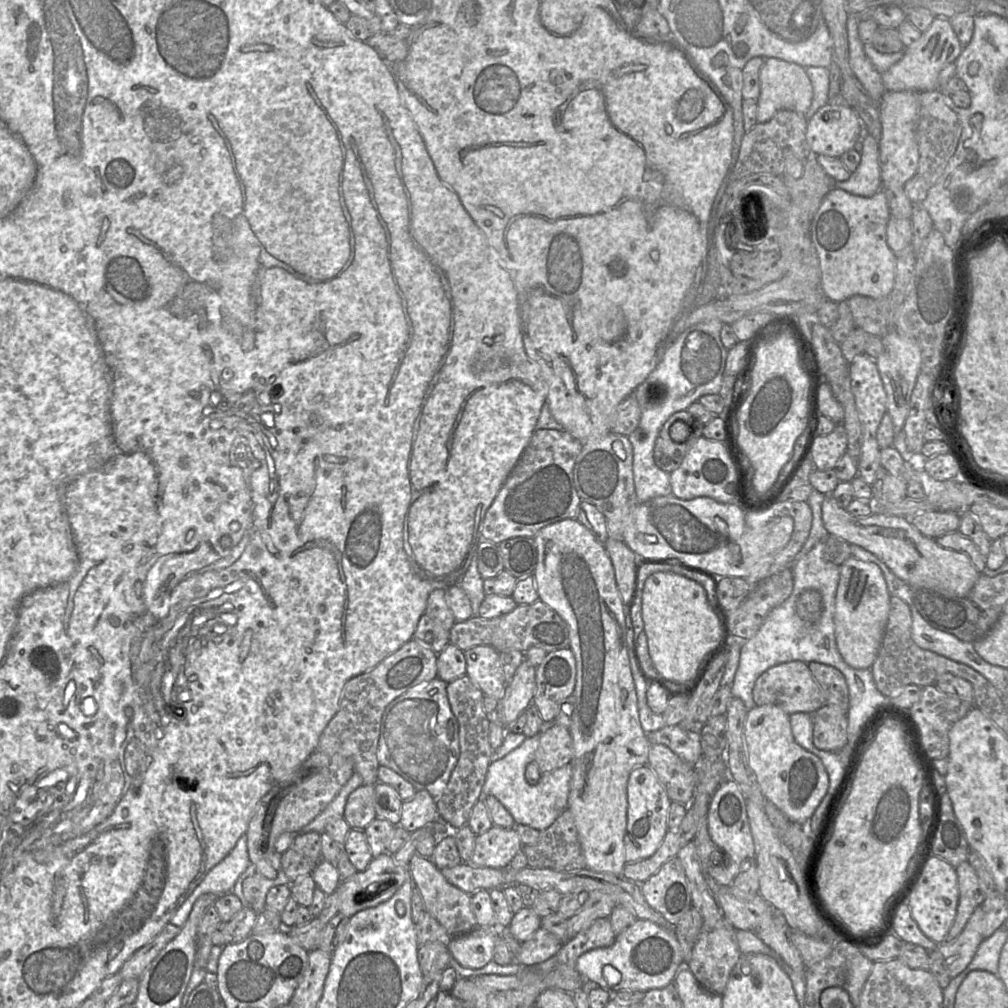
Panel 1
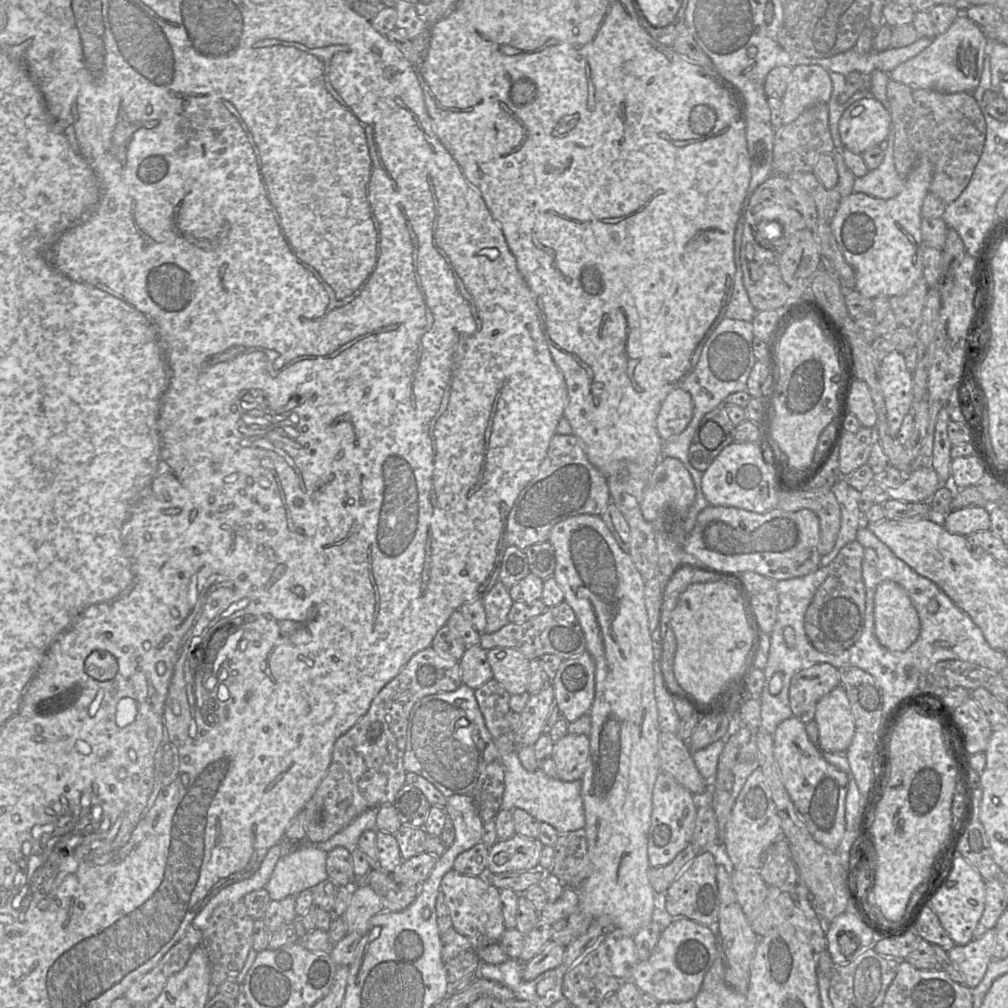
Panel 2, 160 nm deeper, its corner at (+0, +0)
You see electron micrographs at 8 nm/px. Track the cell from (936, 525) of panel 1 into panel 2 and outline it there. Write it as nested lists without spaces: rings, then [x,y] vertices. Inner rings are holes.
[[[968,506],[954,509],[944,517],[942,524],[949,532],[964,536],[989,530],[990,507]]]

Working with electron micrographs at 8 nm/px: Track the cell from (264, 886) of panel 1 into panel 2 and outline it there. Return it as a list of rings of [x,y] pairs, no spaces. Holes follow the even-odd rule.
[[[313,845],[291,848],[281,857],[267,881],[266,890],[272,901],[294,897],[303,890],[311,890],[329,879],[326,871],[328,852]]]

